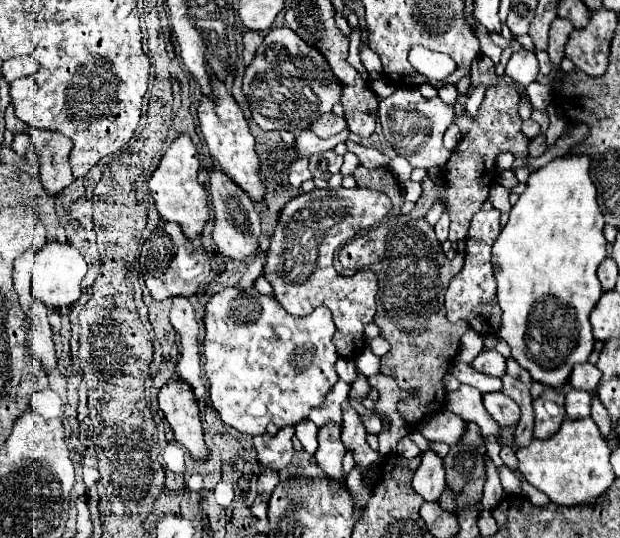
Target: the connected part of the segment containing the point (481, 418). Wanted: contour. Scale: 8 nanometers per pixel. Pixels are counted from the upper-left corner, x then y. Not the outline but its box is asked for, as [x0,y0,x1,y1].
[446,385,500,437]

